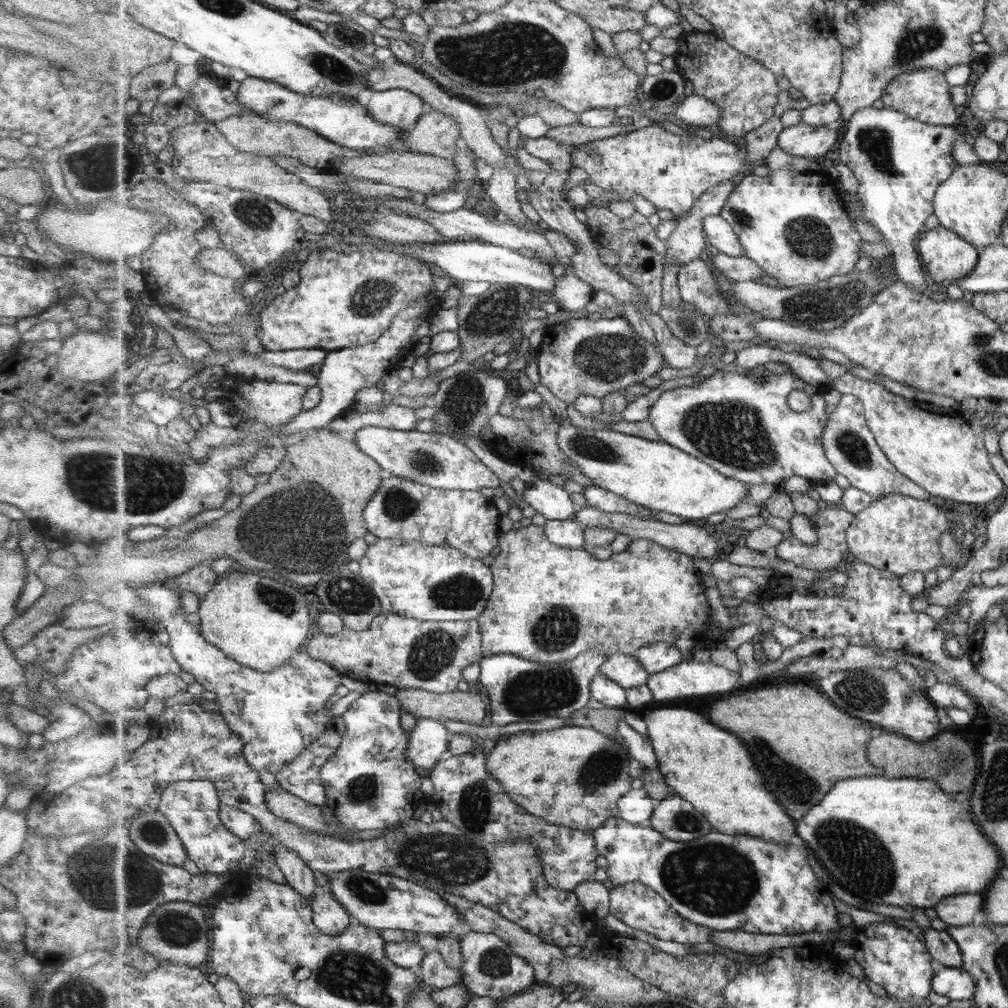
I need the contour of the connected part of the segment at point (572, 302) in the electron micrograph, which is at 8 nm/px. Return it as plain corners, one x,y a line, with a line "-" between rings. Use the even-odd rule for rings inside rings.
568,270
556,282
552,292
552,300
565,311
584,310
592,301
594,288
581,280
574,272

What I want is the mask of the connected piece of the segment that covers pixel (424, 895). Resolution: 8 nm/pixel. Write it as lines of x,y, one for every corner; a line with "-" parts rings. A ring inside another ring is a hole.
357,868
330,874
329,889
354,920
363,926
381,930
406,930
412,933
432,934
435,937
452,933
464,922
461,912
447,902
437,891
415,881
389,874
375,874

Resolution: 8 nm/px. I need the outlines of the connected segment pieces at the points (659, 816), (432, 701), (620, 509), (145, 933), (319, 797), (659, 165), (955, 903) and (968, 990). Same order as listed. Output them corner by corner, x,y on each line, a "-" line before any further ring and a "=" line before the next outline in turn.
678,794
659,802
651,827
676,842
693,841
714,832
705,815
=
400,689
396,694
403,706
403,711
416,719
436,721
459,720
480,725
487,718
489,704
483,696
468,691
455,691
437,694
421,689
=
586,486
583,488
582,494
586,498
587,506
591,508
602,510
606,513
625,513
635,515
636,517
653,519
649,517
649,507
631,502
600,486
=
173,901
158,906
151,916
147,917
145,928
139,936
139,946
149,954
157,956
161,962
167,960
173,964
204,966
208,964
211,954
211,926
207,922
207,914
201,906
192,902
=
329,729
311,746
308,746
293,762
275,776
279,787
305,799
314,806
325,806
328,802
328,791
324,785
321,769
337,752
343,741
343,735
=
652,124
645,126
640,130
631,131
630,133
620,134
613,138
595,140
586,144
594,148
598,155
593,156
585,145
577,146
572,152
572,163
575,168
582,168
590,176
593,184
600,186
606,192
604,201
595,200
596,204
608,206
610,202
619,202
619,200
633,200
635,194
640,194
657,210
670,210
675,216
682,218
690,212
693,205
705,194
706,190
719,186
722,182
736,177
739,173
751,172
751,166
746,164
747,147
745,144
733,143
733,141
720,140
713,138
705,140
699,136
681,137
671,131
667,131
665,126
=
983,893
962,894
944,898
934,906
938,918
947,926
967,926
973,924
975,916
984,908
=
938,967
933,980
932,990
950,1000
970,1000
976,996
976,979
962,967

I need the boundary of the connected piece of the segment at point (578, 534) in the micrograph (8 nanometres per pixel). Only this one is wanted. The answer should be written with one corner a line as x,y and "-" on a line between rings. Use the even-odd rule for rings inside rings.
546,519
543,530
547,540
566,549
581,549
586,544
586,529
577,520

